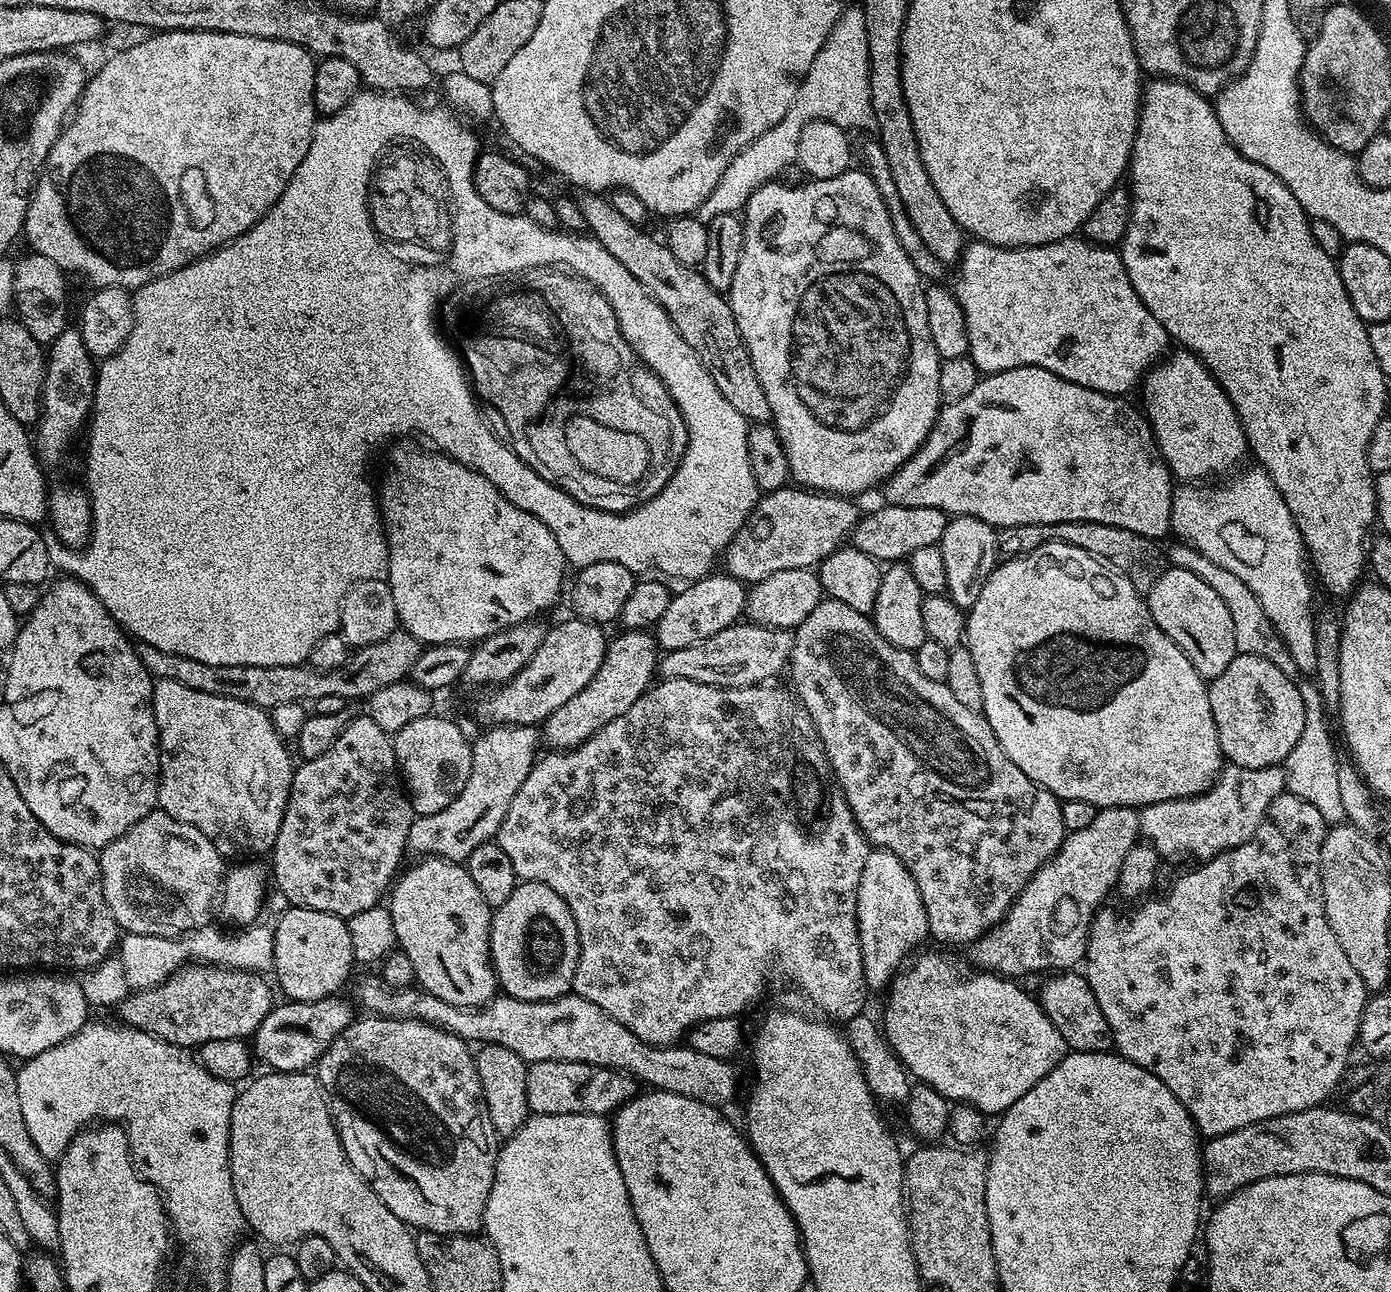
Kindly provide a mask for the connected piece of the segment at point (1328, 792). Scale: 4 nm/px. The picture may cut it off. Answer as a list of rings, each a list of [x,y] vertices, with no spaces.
[[[1302,678],[1297,681],[1297,684],[1302,704],[1305,707],[1306,719],[1303,722],[1302,735],[1284,763],[1285,787],[1287,791],[1317,807],[1327,825],[1343,823],[1345,810],[1341,801],[1338,777],[1341,759],[1336,752],[1336,746],[1326,720],[1328,712],[1322,702],[1321,692],[1313,679]]]

